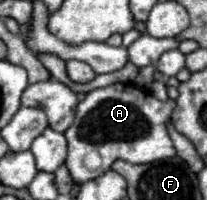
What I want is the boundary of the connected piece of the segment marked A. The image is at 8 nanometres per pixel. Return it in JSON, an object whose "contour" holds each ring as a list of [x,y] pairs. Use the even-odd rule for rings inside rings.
{"contour":[[[124,84],[88,92],[76,108],[74,124],[64,134],[68,140],[66,168],[70,170],[74,182],[82,184],[102,176],[114,164],[114,160],[150,164],[172,158],[176,150],[166,132],[166,120],[170,118],[172,108],[172,100],[160,102],[150,92],[144,94],[140,88]]]}

